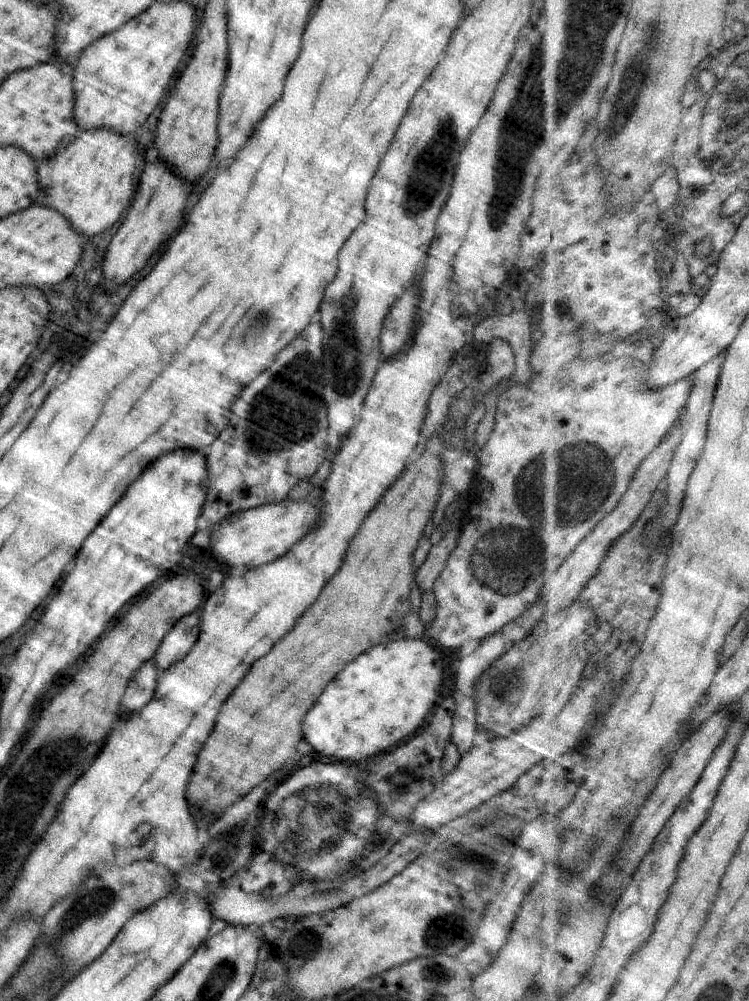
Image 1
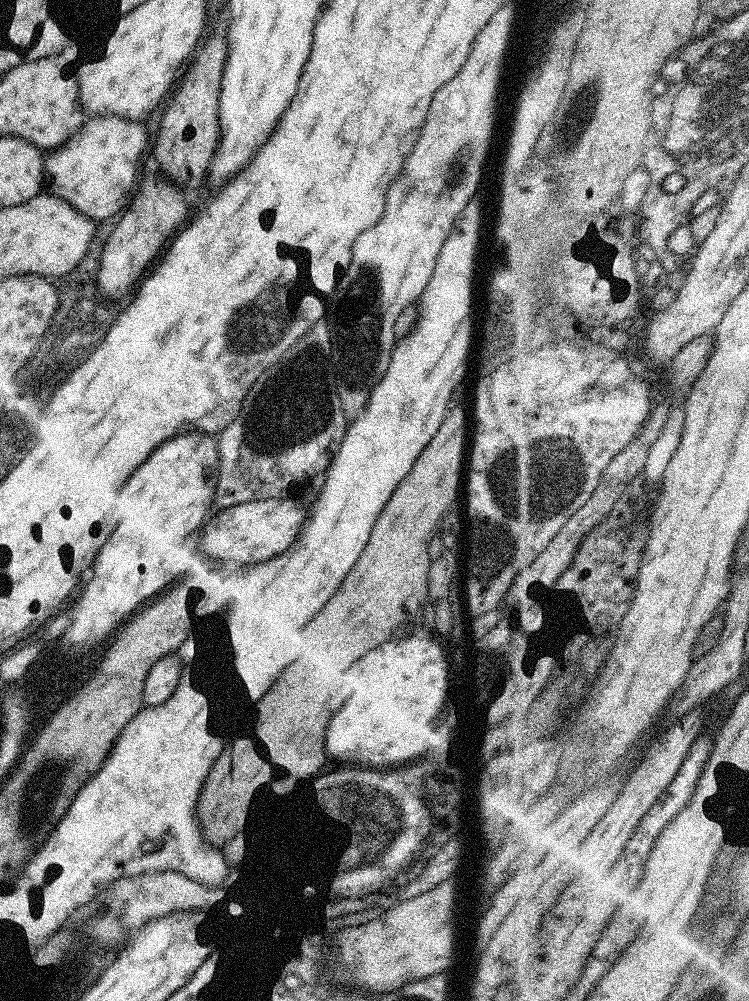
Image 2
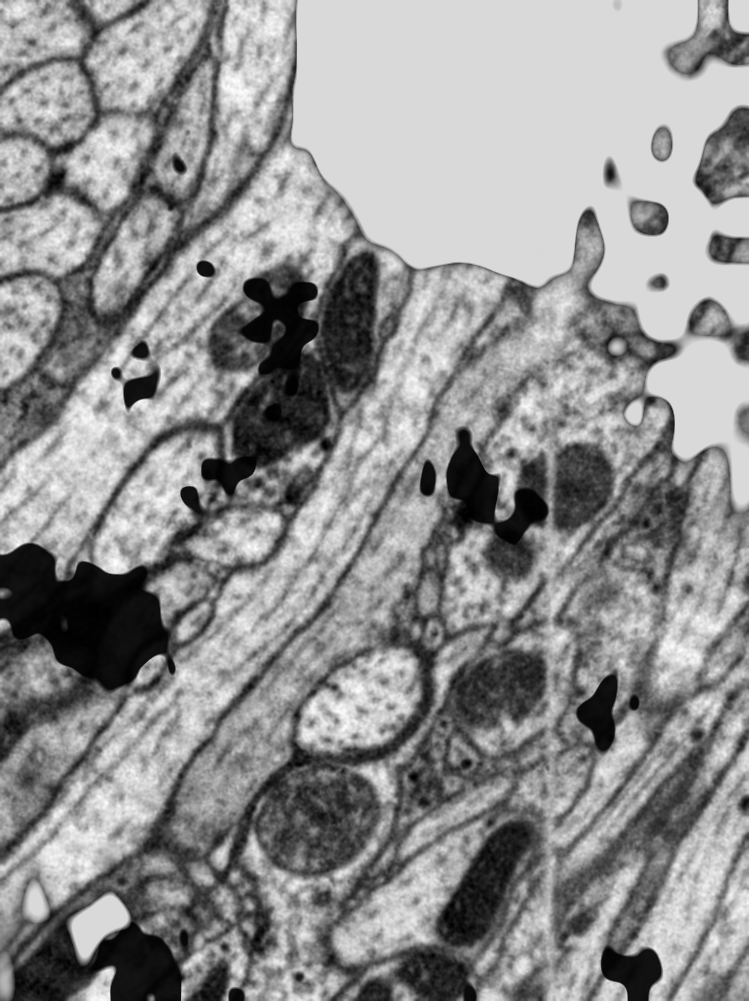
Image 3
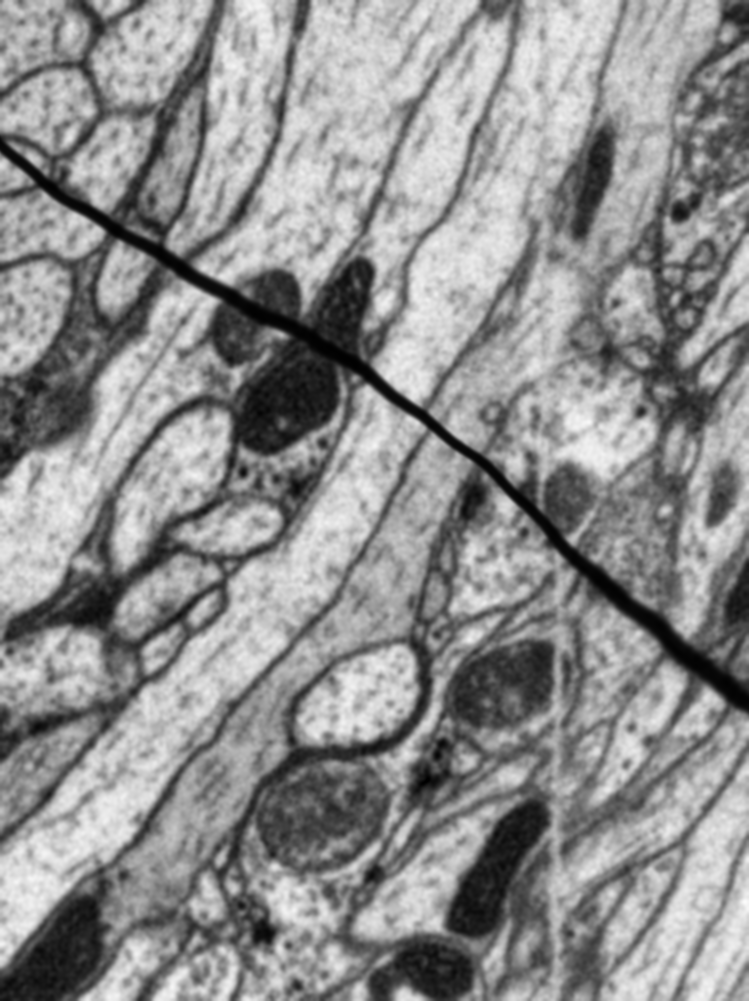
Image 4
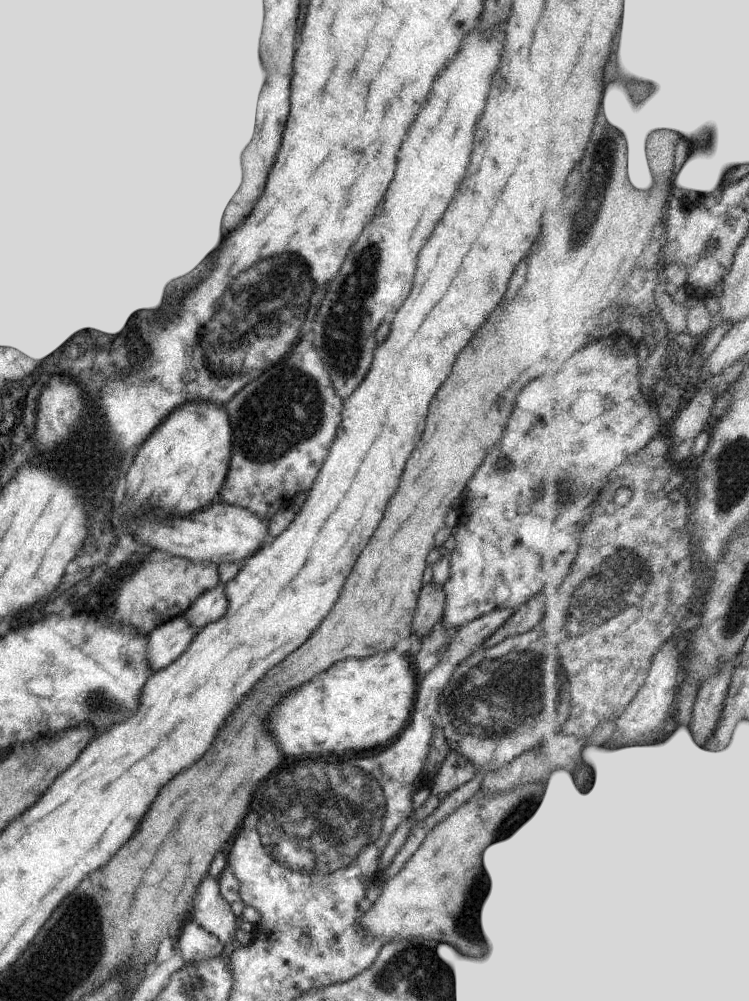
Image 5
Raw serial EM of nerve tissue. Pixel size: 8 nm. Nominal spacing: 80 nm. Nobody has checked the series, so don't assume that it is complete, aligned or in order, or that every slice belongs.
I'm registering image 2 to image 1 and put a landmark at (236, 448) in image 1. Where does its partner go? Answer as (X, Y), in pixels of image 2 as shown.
(242, 443)

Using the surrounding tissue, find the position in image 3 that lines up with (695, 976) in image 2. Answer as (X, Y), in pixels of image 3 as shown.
(698, 972)

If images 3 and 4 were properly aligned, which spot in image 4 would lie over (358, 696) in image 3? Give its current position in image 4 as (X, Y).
(363, 689)

